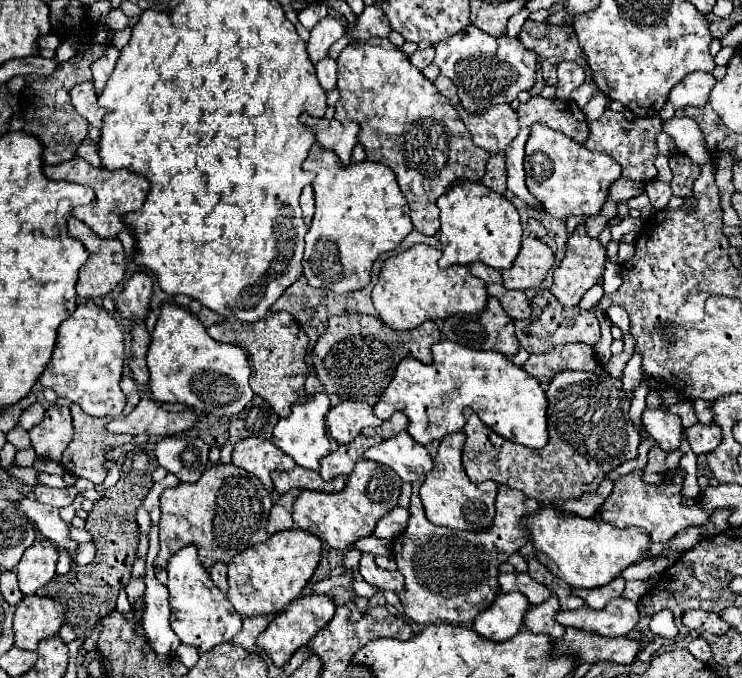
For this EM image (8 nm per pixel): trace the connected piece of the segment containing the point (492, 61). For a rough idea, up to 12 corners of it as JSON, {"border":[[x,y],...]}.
{"border":[[477,27],[439,41],[433,63],[471,113],[535,83],[537,55]]}

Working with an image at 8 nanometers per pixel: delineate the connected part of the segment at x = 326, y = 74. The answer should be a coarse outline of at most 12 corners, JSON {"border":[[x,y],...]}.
{"border":[[327,55],[315,65],[325,91],[335,87],[337,61]]}

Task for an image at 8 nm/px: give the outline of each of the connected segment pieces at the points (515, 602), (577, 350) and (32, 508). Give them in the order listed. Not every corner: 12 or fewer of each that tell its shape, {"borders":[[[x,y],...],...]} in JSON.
{"borders":[[[501,593],[475,619],[485,639],[505,641],[521,631],[529,601]],[[583,343],[531,355],[523,369],[547,385],[565,369],[603,371]],[[33,497],[19,499],[19,509],[47,539],[75,555],[77,543],[59,509]]]}

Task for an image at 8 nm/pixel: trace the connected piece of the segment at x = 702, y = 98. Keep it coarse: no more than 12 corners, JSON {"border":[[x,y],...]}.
{"border":[[695,71],[671,89],[675,109],[703,107],[717,81],[711,73]]}

